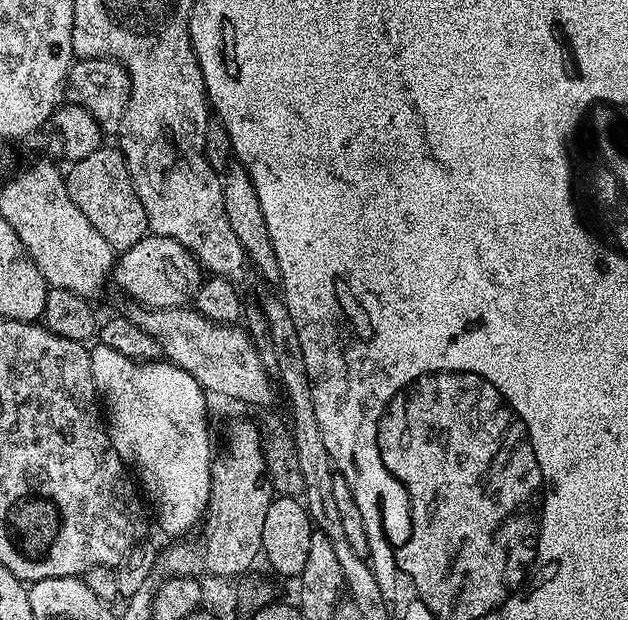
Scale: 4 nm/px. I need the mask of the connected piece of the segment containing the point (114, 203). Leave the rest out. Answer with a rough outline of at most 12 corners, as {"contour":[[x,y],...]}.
{"contour":[[119,147],[68,169],[74,206],[122,253],[149,235]]}

